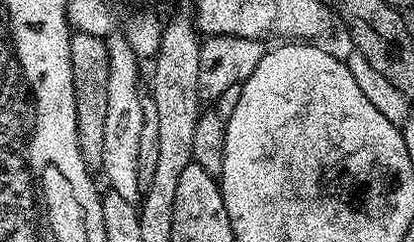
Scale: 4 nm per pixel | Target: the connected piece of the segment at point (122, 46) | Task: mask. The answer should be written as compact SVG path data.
M115 31L106 38L109 59L108 79L108 111L105 116L104 135L105 147L103 148L103 163L101 173L107 176L110 192L121 195L121 199L135 203L140 200L141 190L137 179L137 147L141 143L141 103L139 102L141 90L139 90L139 65L140 62L135 52L129 47L129 43L123 38L122 32Z

